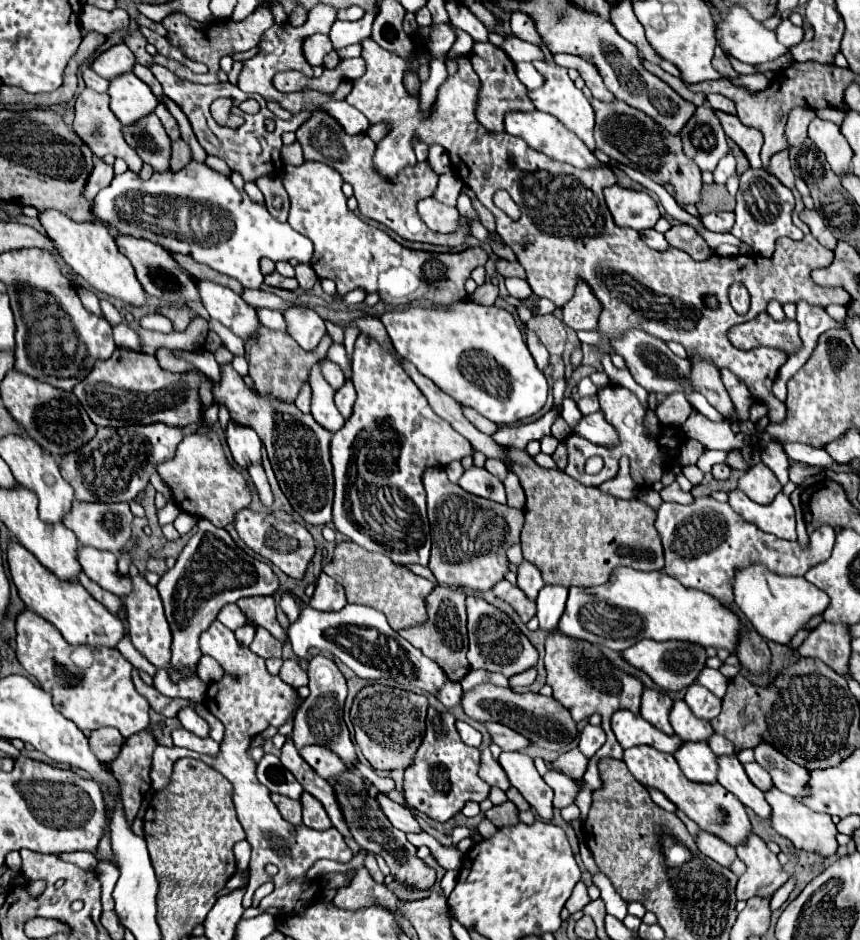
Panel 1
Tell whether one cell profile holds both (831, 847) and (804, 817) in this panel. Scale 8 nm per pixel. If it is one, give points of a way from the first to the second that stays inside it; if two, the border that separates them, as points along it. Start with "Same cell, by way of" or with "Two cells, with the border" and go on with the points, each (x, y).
Same cell, by way of (816, 832)

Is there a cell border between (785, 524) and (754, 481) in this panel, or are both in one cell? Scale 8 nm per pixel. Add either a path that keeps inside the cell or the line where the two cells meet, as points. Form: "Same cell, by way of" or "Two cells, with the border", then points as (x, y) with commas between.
Two cells, with the border (738, 488), (759, 505), (770, 505), (774, 498), (782, 492)

